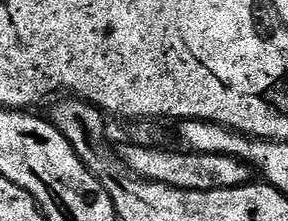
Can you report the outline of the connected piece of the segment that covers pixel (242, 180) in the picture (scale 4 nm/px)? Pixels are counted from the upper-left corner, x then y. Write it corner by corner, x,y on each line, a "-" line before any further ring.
154,146
121,147
120,157
130,173
149,182
168,184
172,188
191,190
192,192
216,192
231,190
237,186
249,186
252,171
248,164
232,156
212,156
211,154
189,154
187,150
157,150

